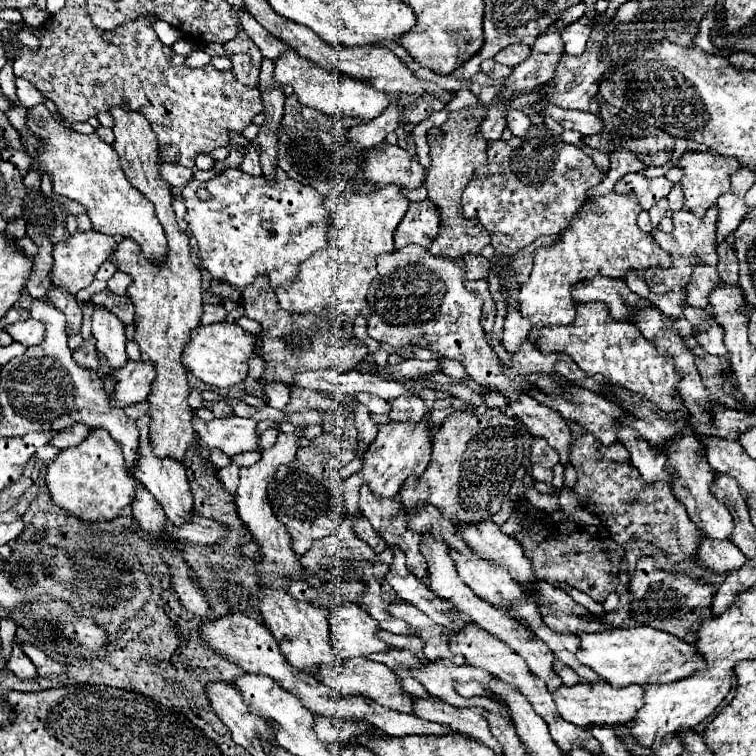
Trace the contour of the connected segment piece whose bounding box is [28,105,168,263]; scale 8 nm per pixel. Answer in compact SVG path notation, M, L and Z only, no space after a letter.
M34 105L28 109L28 127L44 143L44 153L38 153L40 169L52 175L54 191L58 195L82 203L96 231L130 237L140 245L144 259L154 263L166 261L166 235L154 215L154 205L138 189L128 185L112 145L100 141L96 133L82 135L78 131L64 129L56 119L52 119L44 105Z

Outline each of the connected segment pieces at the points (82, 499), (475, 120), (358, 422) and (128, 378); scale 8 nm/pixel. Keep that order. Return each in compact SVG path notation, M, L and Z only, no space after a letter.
M92 429L82 445L60 451L60 455L48 465L46 485L56 507L74 515L82 525L94 525L120 517L122 509L132 503L138 481L126 473L122 449L110 433L104 429Z
M480 105L462 109L460 113L450 115L450 119L440 127L442 137L438 141L428 141L432 163L428 167L424 187L428 189L428 199L440 211L440 231L428 251L436 253L438 257L464 259L466 255L480 255L480 251L490 243L490 233L484 227L480 227L474 221L464 219L462 203L460 203L464 185L468 185L468 181L472 181L476 169L480 165L486 165L486 161L488 161L486 143L478 137L478 127L480 127L480 121L484 115L486 115L486 107L480 107Z
M359 404L354 411L355 425L358 432L358 449L368 448L378 433L378 425L370 417L366 406Z
M128 361L118 371L104 375L102 381L110 379L114 383L114 391L110 395L110 405L116 409L122 409L126 405L146 401L146 397L150 395L150 383L154 381L154 377L156 377L156 373L150 363Z

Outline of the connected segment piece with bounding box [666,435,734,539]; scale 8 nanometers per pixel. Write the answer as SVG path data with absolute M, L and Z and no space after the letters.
M678 435L678 437L674 437L674 441L676 443L672 443L666 451L668 465L678 473L678 479L672 483L672 493L686 507L688 517L696 523L696 527L700 531L704 531L712 539L728 539L734 529L732 515L730 515L728 507L722 501L718 501L714 497L714 493L710 491L710 485L714 485L714 475L712 475L708 461L698 457L700 445L698 445L696 435Z

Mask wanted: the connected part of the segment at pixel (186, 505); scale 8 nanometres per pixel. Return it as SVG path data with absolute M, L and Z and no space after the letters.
M144 415L136 425L140 429L140 461L134 467L134 477L156 497L156 501L162 505L172 525L184 525L186 519L194 515L194 497L192 497L192 491L188 489L186 469L176 459L168 459L168 457L160 459L152 453L150 441L148 441L148 415Z

